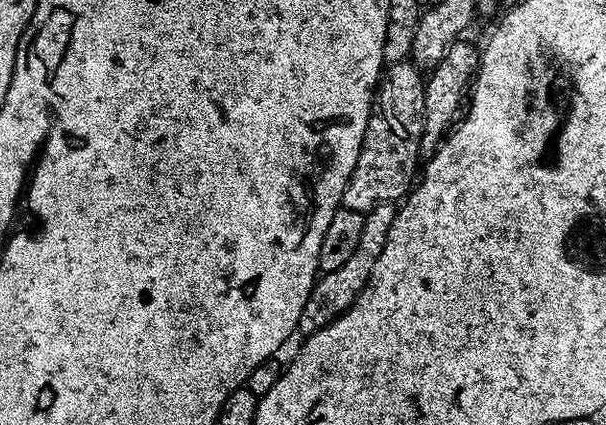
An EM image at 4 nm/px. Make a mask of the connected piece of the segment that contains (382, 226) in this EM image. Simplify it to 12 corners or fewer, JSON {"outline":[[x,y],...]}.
{"outline":[[391,202],[368,211],[359,246],[321,274],[297,330],[331,324],[359,296],[397,215]]}

